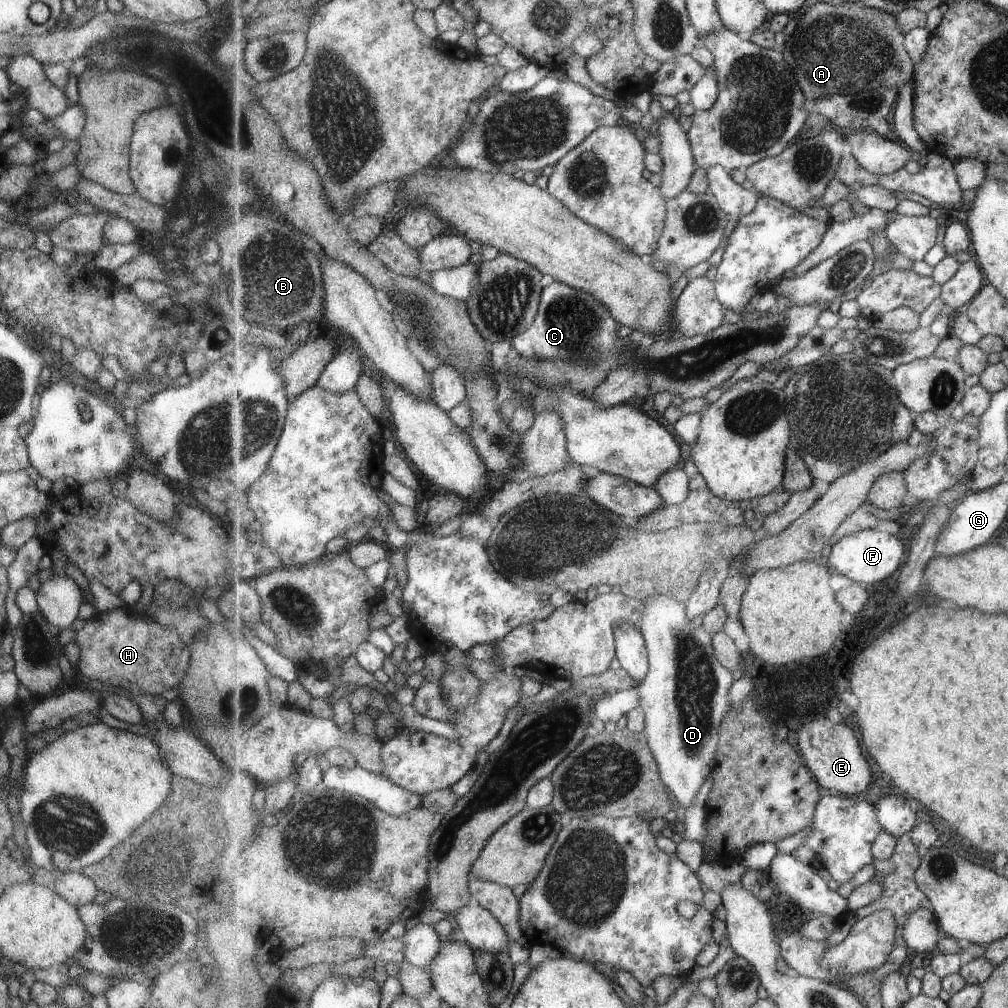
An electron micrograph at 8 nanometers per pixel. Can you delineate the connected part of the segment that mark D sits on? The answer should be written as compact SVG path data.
M653 596L645 601L644 615L639 622L639 631L645 640L651 672L639 687L639 706L645 714L644 734L660 764L660 773L669 792L684 809L691 808L699 796L701 786L710 780L712 767L716 764L720 747L720 730L731 706L729 692L735 684L733 671L725 668L717 658L712 643L712 634L703 626L695 624L684 602L673 602L671 596Z

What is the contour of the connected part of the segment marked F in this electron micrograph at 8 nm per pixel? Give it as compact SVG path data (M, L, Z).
M866 529L834 544L827 560L827 564L847 581L872 585L889 578L893 572L897 572L907 562L907 552L905 552L903 542L895 534Z

